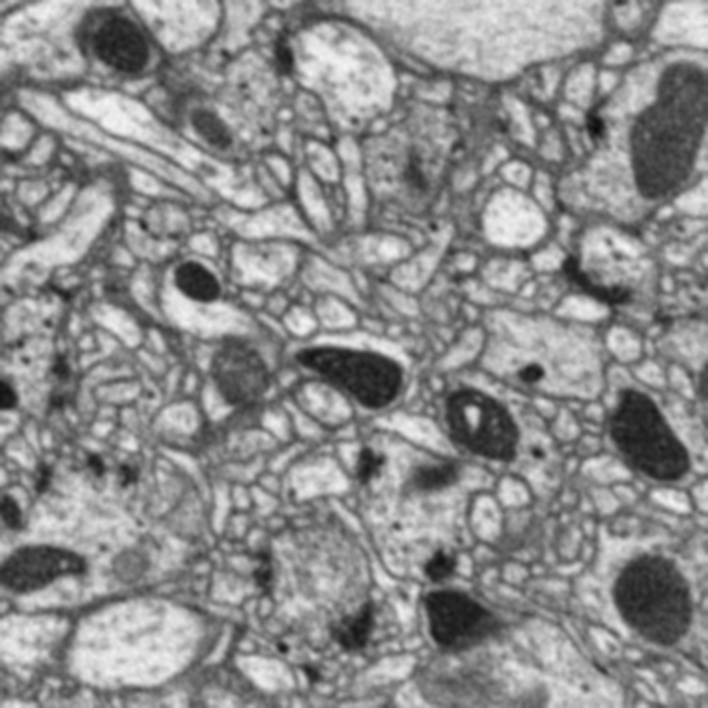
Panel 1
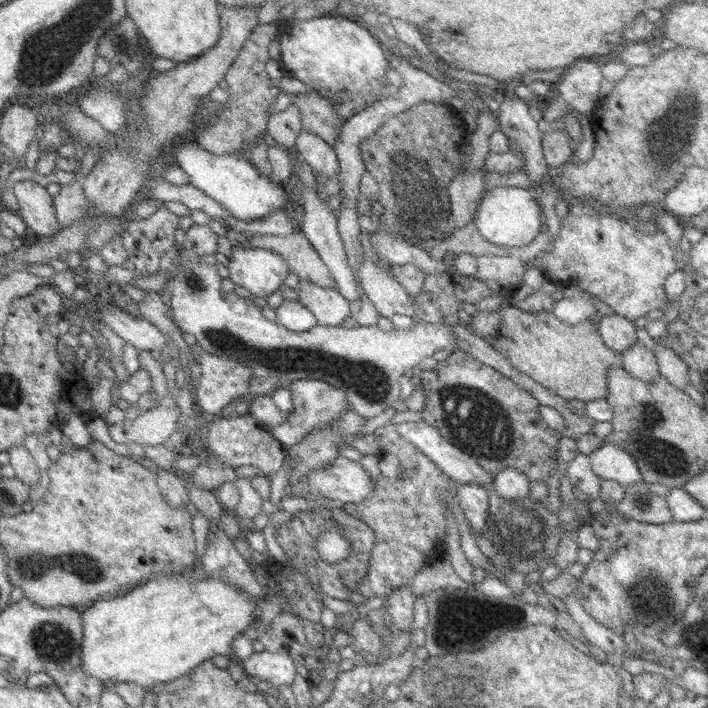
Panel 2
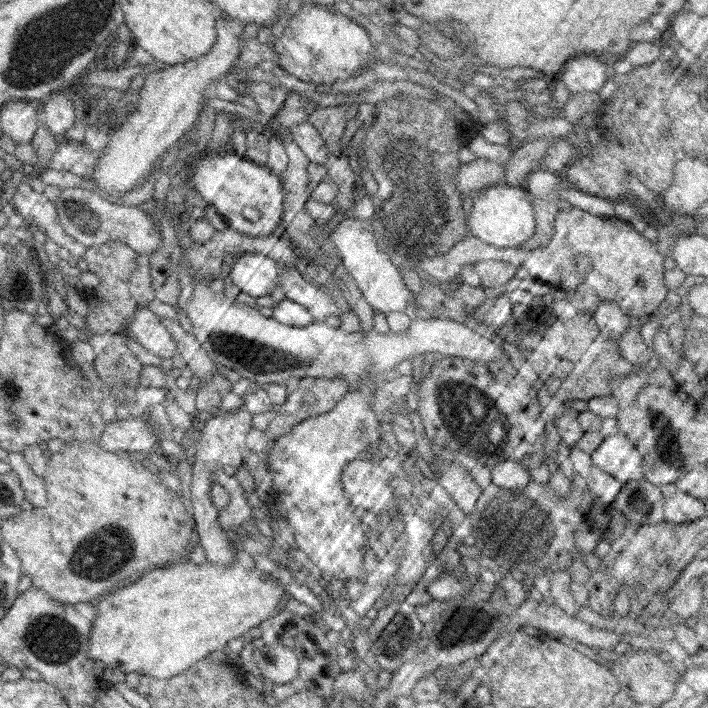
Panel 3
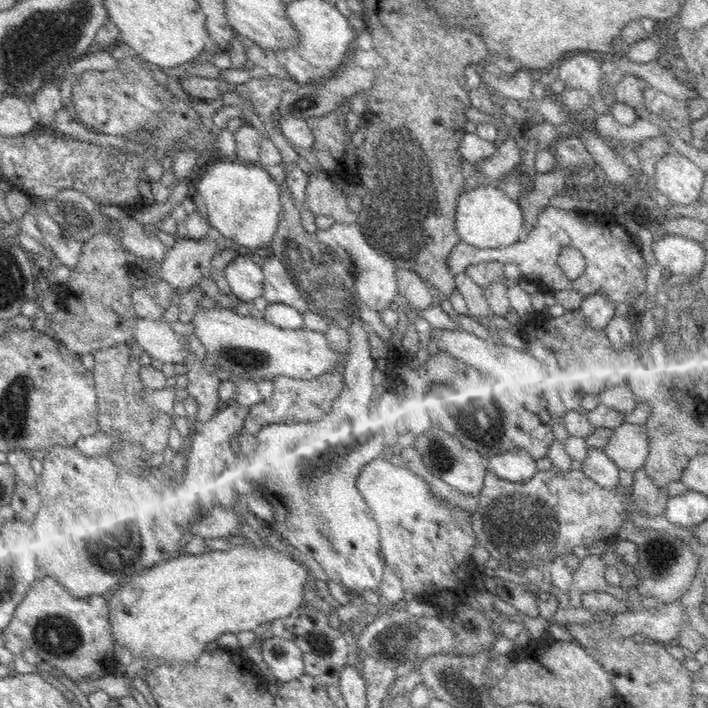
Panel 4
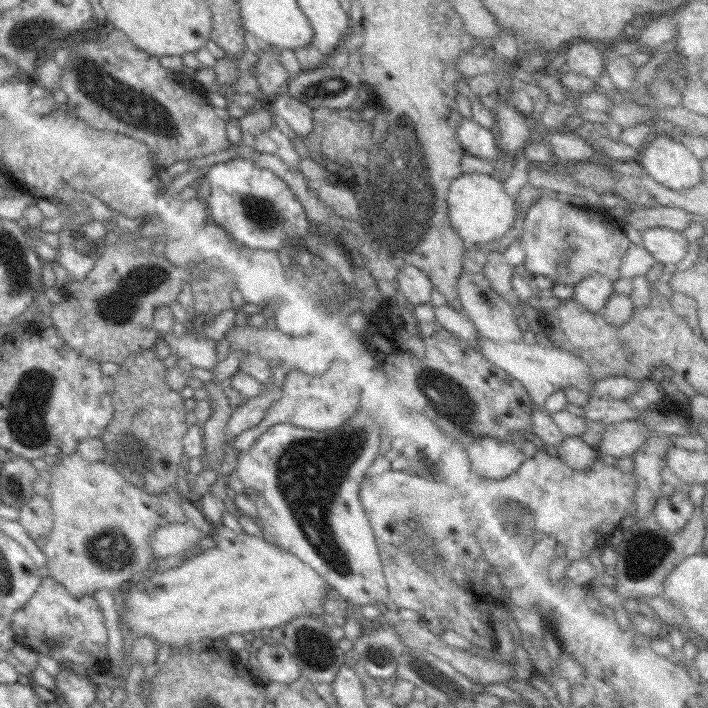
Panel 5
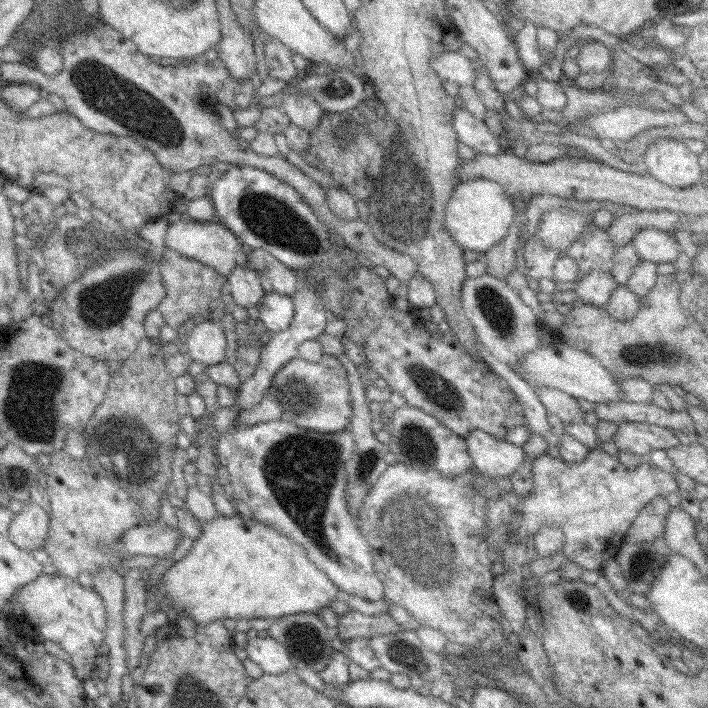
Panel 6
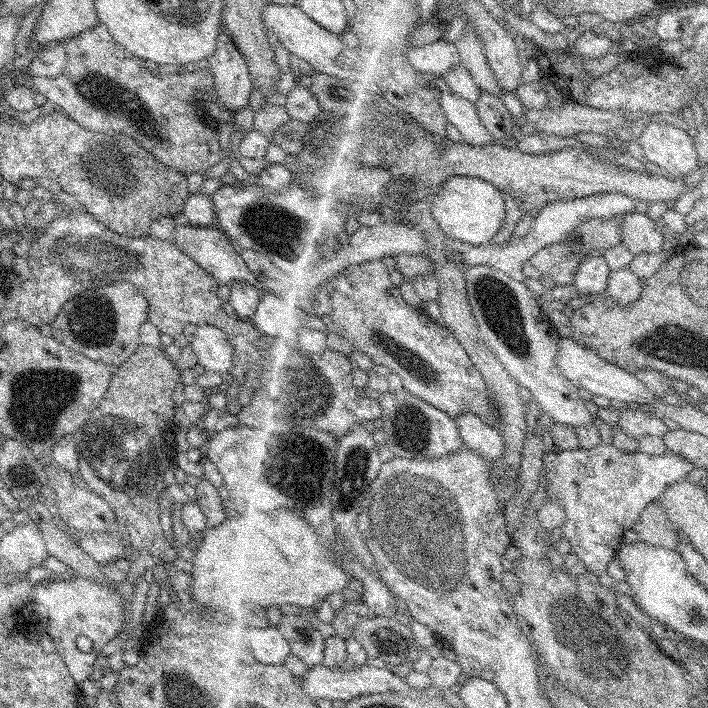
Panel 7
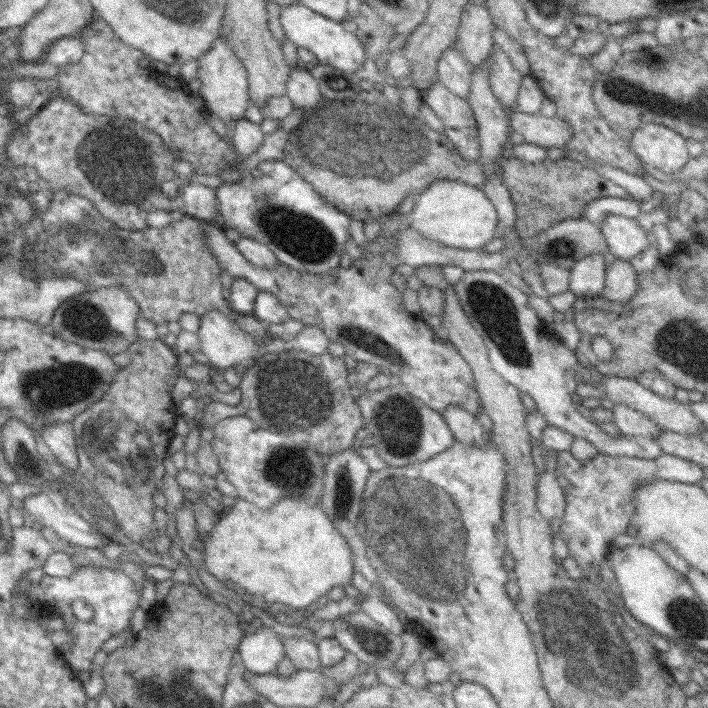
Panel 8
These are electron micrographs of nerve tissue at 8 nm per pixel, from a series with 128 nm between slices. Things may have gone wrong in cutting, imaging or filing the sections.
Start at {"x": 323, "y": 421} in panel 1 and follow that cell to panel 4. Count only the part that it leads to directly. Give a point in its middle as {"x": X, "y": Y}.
{"x": 293, "y": 401}

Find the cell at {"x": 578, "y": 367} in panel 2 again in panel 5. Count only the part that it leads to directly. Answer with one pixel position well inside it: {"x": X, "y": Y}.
{"x": 653, "y": 337}

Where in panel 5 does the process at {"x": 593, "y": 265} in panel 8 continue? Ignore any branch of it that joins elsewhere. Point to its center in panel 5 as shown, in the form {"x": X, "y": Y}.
{"x": 591, "y": 293}

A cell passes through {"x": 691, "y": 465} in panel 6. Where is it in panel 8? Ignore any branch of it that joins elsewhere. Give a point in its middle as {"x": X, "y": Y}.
{"x": 689, "y": 448}

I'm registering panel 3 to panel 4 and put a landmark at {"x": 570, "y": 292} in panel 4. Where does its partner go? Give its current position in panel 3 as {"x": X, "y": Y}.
{"x": 577, "y": 290}

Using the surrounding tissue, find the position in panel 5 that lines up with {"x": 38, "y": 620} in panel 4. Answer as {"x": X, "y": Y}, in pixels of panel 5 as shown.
{"x": 37, "y": 627}

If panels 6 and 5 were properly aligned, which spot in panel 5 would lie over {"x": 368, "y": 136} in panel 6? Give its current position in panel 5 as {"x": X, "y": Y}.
{"x": 362, "y": 131}

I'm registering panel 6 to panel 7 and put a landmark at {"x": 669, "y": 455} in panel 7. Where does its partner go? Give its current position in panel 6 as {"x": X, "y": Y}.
{"x": 667, "y": 461}

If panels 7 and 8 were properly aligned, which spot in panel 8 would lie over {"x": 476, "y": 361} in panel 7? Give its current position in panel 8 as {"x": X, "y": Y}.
{"x": 474, "y": 367}

